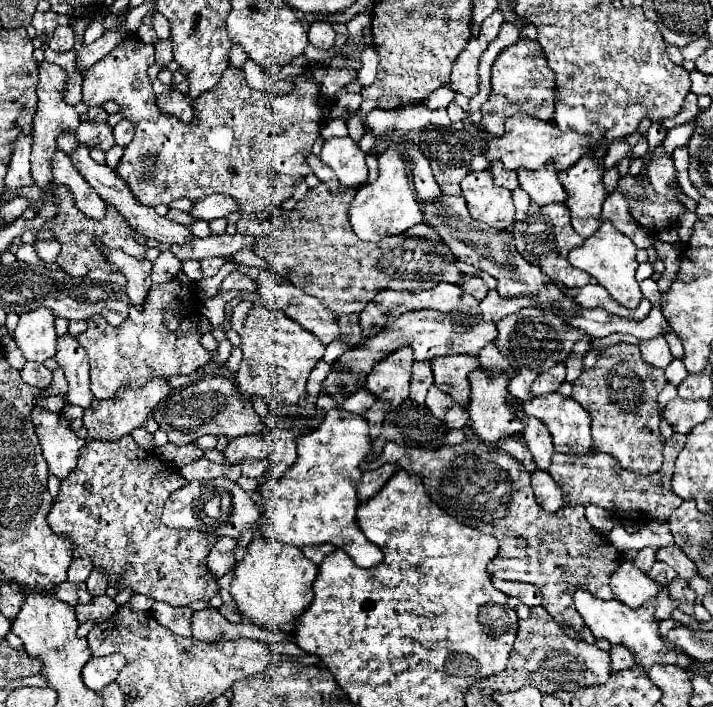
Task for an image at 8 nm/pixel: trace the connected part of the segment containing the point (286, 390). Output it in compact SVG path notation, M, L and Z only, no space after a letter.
M261 303L253 305L239 335L243 361L235 373L235 383L241 393L273 397L281 403L299 403L299 399L307 397L307 377L325 353L325 345L317 341L317 335L301 329L301 325L285 317L285 313L269 311Z

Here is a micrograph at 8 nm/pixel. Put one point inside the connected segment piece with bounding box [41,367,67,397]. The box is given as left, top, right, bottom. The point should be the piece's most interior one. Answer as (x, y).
(59, 385)

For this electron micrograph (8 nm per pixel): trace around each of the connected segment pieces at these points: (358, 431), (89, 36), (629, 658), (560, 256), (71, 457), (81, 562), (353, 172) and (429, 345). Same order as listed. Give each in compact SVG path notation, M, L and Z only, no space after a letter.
M332 409L325 415L323 423L295 439L297 443L297 461L295 465L281 477L281 479L267 479L261 493L265 497L265 513L267 519L259 533L279 543L305 547L315 543L333 543L335 547L343 549L359 567L375 567L381 563L383 553L381 549L371 543L357 525L357 481L361 479L361 463L371 455L371 437L369 437L369 421L363 415L347 412L343 409Z
M99 19L99 21L93 21L87 29L85 29L85 37L83 37L83 45L89 45L89 43L93 43L95 39L99 39L101 35L103 35L103 21Z
M613 645L609 655L611 655L611 669L613 671L631 669L635 665L635 657L629 649L625 649L625 645Z
M531 203L527 219L513 225L513 237L515 237L515 245L517 245L517 251L521 253L521 257L527 259L529 263L537 265L551 283L561 281L569 289L583 287L589 283L589 279L591 279L589 273L585 273L577 267L571 267L567 261L569 251L579 247L585 239L573 231L571 221L569 221L569 209L563 203L551 203L545 207L537 207L535 203Z
M35 407L31 411L31 421L35 425L49 471L59 479L67 477L75 469L79 449L85 445L85 439L77 437L63 413L51 413Z
M79 557L79 559L73 559L73 563L69 565L67 571L67 581L73 583L85 582L89 577L93 569L93 563L89 561L89 557Z
M351 137L325 141L321 151L321 161L335 171L337 179L343 185L351 187L351 185L367 183L365 155L359 149L359 145L351 141Z
M413 311L397 317L397 321L389 329L381 329L381 333L375 333L373 337L367 337L363 345L355 345L347 349L335 363L335 369L349 367L357 375L367 375L377 361L381 361L385 355L393 353L395 349L403 345L413 347L415 361L427 361L441 355L453 355L453 353L467 353L475 355L481 347L485 347L489 341L497 337L495 323L487 323L477 319L479 323L473 323L475 317L467 315L463 311L449 311L449 313L437 313L437 311Z

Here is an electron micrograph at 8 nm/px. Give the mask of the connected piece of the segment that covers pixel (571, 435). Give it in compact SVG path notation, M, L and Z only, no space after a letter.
M547 393L541 397L533 397L531 401L527 401L523 405L523 411L531 417L541 419L551 437L553 437L553 445L557 453L593 453L593 441L591 441L591 417L589 413L573 399L567 399L559 393Z

